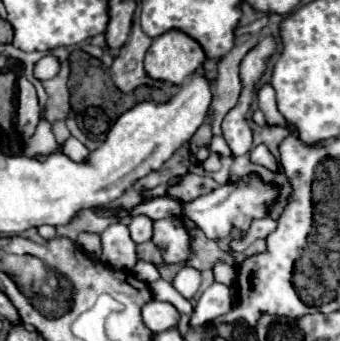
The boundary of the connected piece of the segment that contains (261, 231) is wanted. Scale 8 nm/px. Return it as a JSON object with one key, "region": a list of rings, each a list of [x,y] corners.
{"region":[[[271,217],[253,219],[253,221],[251,221],[251,227],[249,227],[249,231],[247,231],[245,241],[251,243],[251,241],[255,241],[255,239],[259,239],[259,237],[265,239],[265,235],[269,235],[275,227],[277,227],[277,223],[275,223],[275,219],[271,219]]]}

